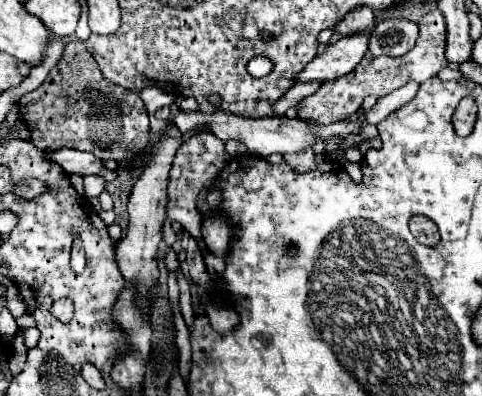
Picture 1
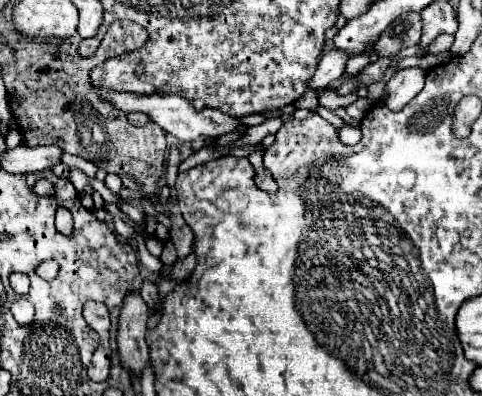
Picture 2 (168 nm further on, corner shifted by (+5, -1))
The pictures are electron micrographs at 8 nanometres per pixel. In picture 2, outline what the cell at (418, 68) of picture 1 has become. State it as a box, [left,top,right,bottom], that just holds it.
[418,1,458,53]

